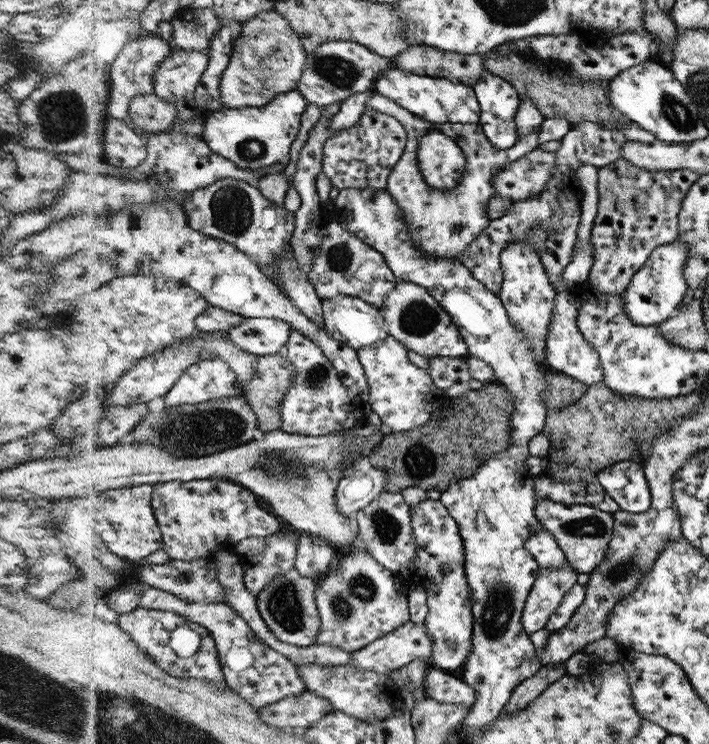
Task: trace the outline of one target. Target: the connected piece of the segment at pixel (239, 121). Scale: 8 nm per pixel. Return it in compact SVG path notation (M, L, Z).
M294 90L278 96L262 108L224 108L208 113L204 140L216 153L233 160L242 168L268 170L274 164L284 164L286 168L292 162L292 146L302 130L304 112L308 110L309 103L300 90Z

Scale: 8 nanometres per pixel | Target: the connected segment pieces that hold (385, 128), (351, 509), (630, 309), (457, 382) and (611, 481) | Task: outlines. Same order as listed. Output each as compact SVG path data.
M368 109L352 127L338 130L326 143L324 172L342 189L386 189L390 172L401 160L408 142L408 131L397 119Z
M377 466L343 477L337 486L338 512L352 520L355 513L368 507L382 494L388 482L388 472Z
M678 240L652 252L649 260L636 272L626 291L621 294L626 314L633 324L657 327L676 315L689 289L684 276L688 259L689 249Z
M430 357L427 372L437 388L446 391L452 397L459 397L470 391L471 375L466 358Z
M631 460L613 464L599 470L597 480L622 511L638 514L650 508L650 488L642 464Z

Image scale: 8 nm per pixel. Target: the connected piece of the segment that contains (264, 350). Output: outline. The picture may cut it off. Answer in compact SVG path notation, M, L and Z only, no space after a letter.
M246 317L242 325L232 329L229 334L242 350L263 357L285 353L293 331L293 325L284 320Z

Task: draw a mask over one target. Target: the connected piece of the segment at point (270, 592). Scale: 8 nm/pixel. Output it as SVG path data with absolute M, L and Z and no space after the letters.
M298 567L280 575L262 591L259 596L259 607L270 628L284 642L298 646L312 646L318 642L322 632L322 615L318 607L318 582L314 577L302 574Z

